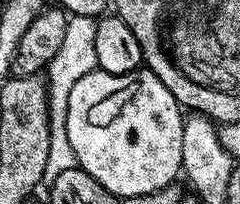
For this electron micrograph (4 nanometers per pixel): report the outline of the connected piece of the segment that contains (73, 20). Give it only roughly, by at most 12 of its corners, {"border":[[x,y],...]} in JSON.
{"border":[[69,16],[47,69],[51,150],[45,180],[77,167],[67,102],[98,71],[97,20]]}

